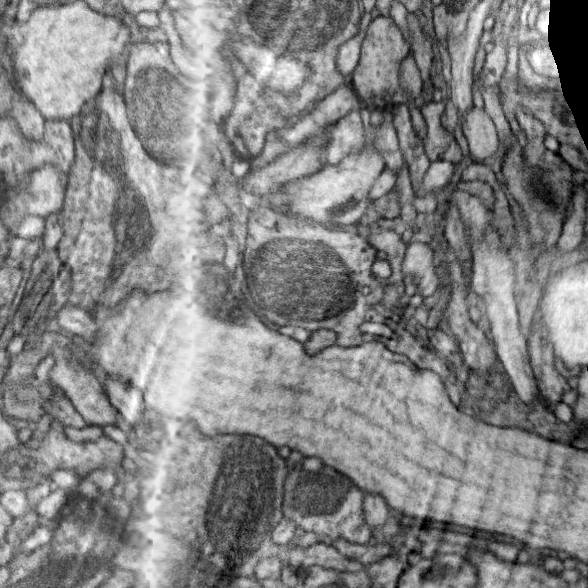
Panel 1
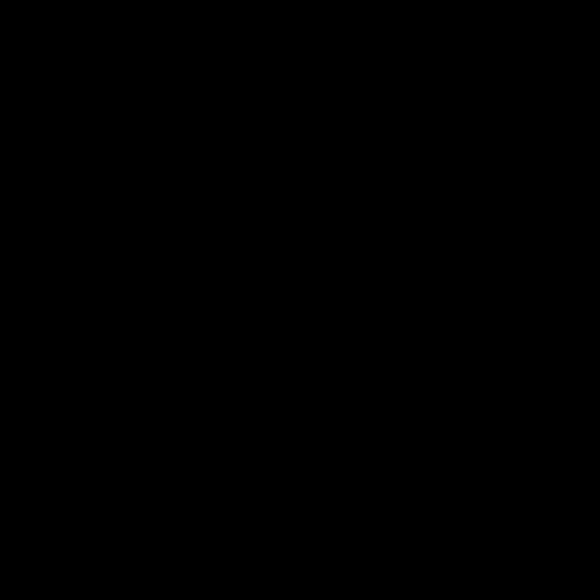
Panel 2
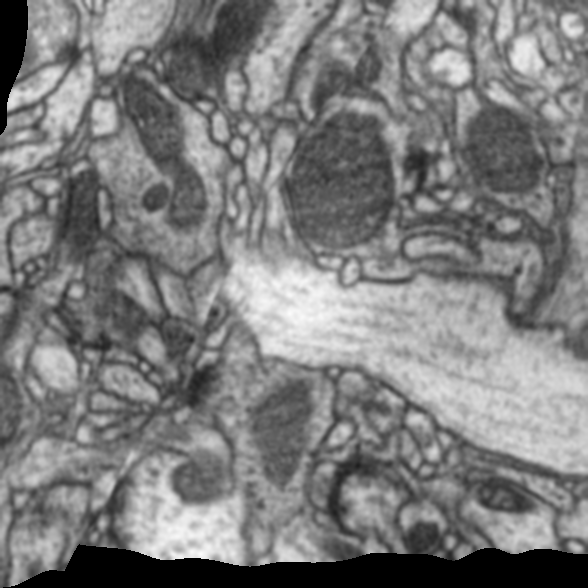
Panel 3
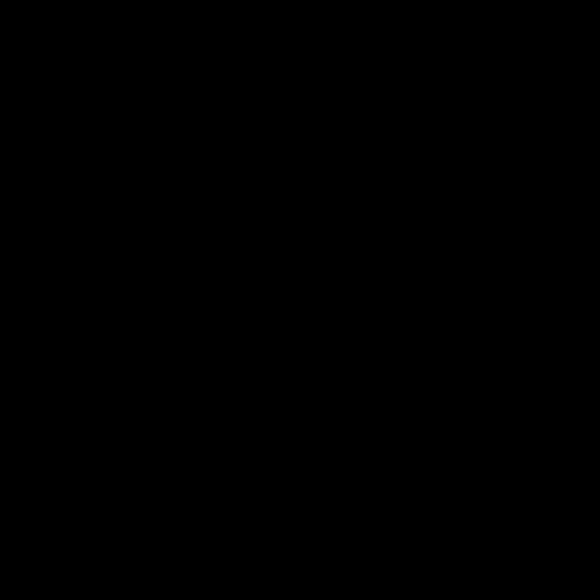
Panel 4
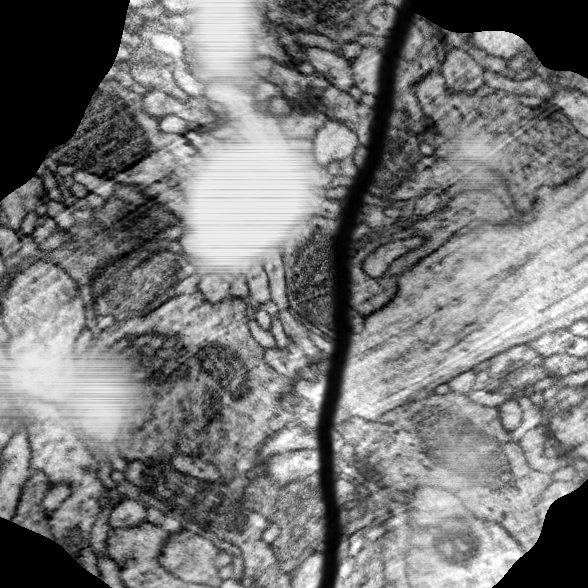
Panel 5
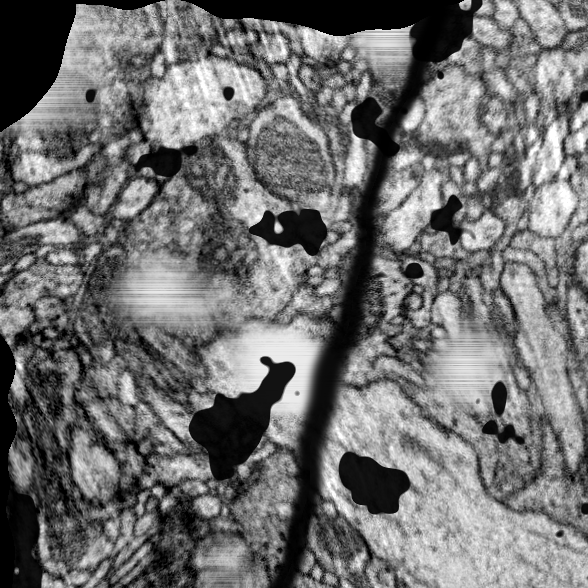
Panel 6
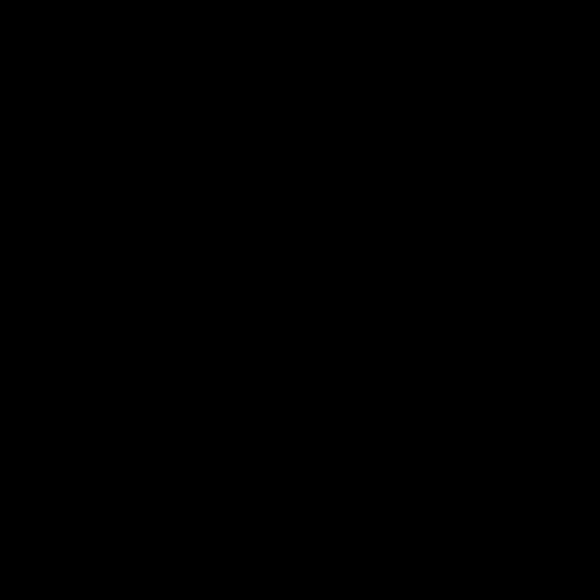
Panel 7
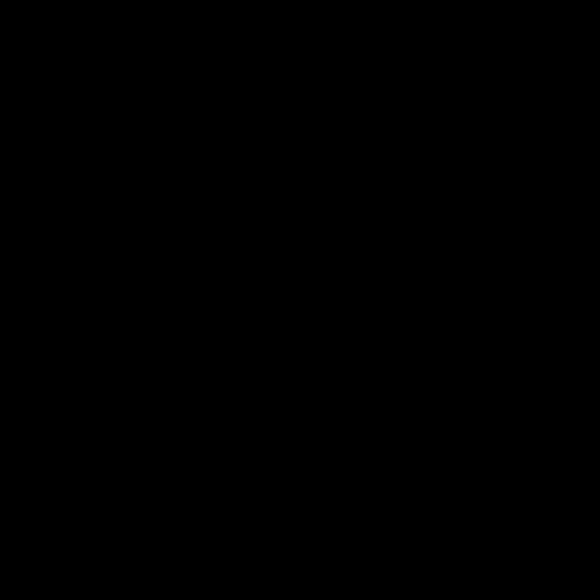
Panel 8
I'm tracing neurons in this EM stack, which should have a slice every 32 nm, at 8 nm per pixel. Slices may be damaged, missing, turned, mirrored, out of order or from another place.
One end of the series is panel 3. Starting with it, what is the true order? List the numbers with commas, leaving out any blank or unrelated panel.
3, 5, 6, 1

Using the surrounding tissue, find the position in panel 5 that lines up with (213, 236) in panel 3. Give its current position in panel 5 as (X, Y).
(275, 375)

